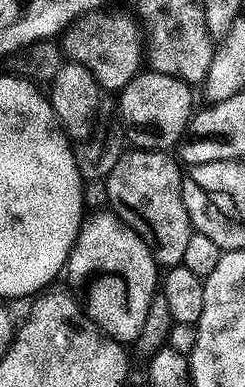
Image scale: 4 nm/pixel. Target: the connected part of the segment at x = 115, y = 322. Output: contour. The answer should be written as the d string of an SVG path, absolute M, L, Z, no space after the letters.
M95 211L95 213L86 218L83 222L83 226L79 229L77 239L73 243L71 248L71 254L67 260L65 266L65 278L67 277L66 284L69 286L70 292L74 294L80 305L83 307L83 312L87 314L89 320L97 326L102 333L106 333L107 336L113 338L120 343L134 343L137 339L137 335L141 335L141 327L145 324L145 315L149 315L149 307L151 301L157 296L157 290L161 285L161 269L160 266L155 263L155 256L152 255L151 249L141 239L141 235L137 235L137 231L133 231L125 224L121 218L119 218L118 212L112 211L112 213L99 213L103 211Z

